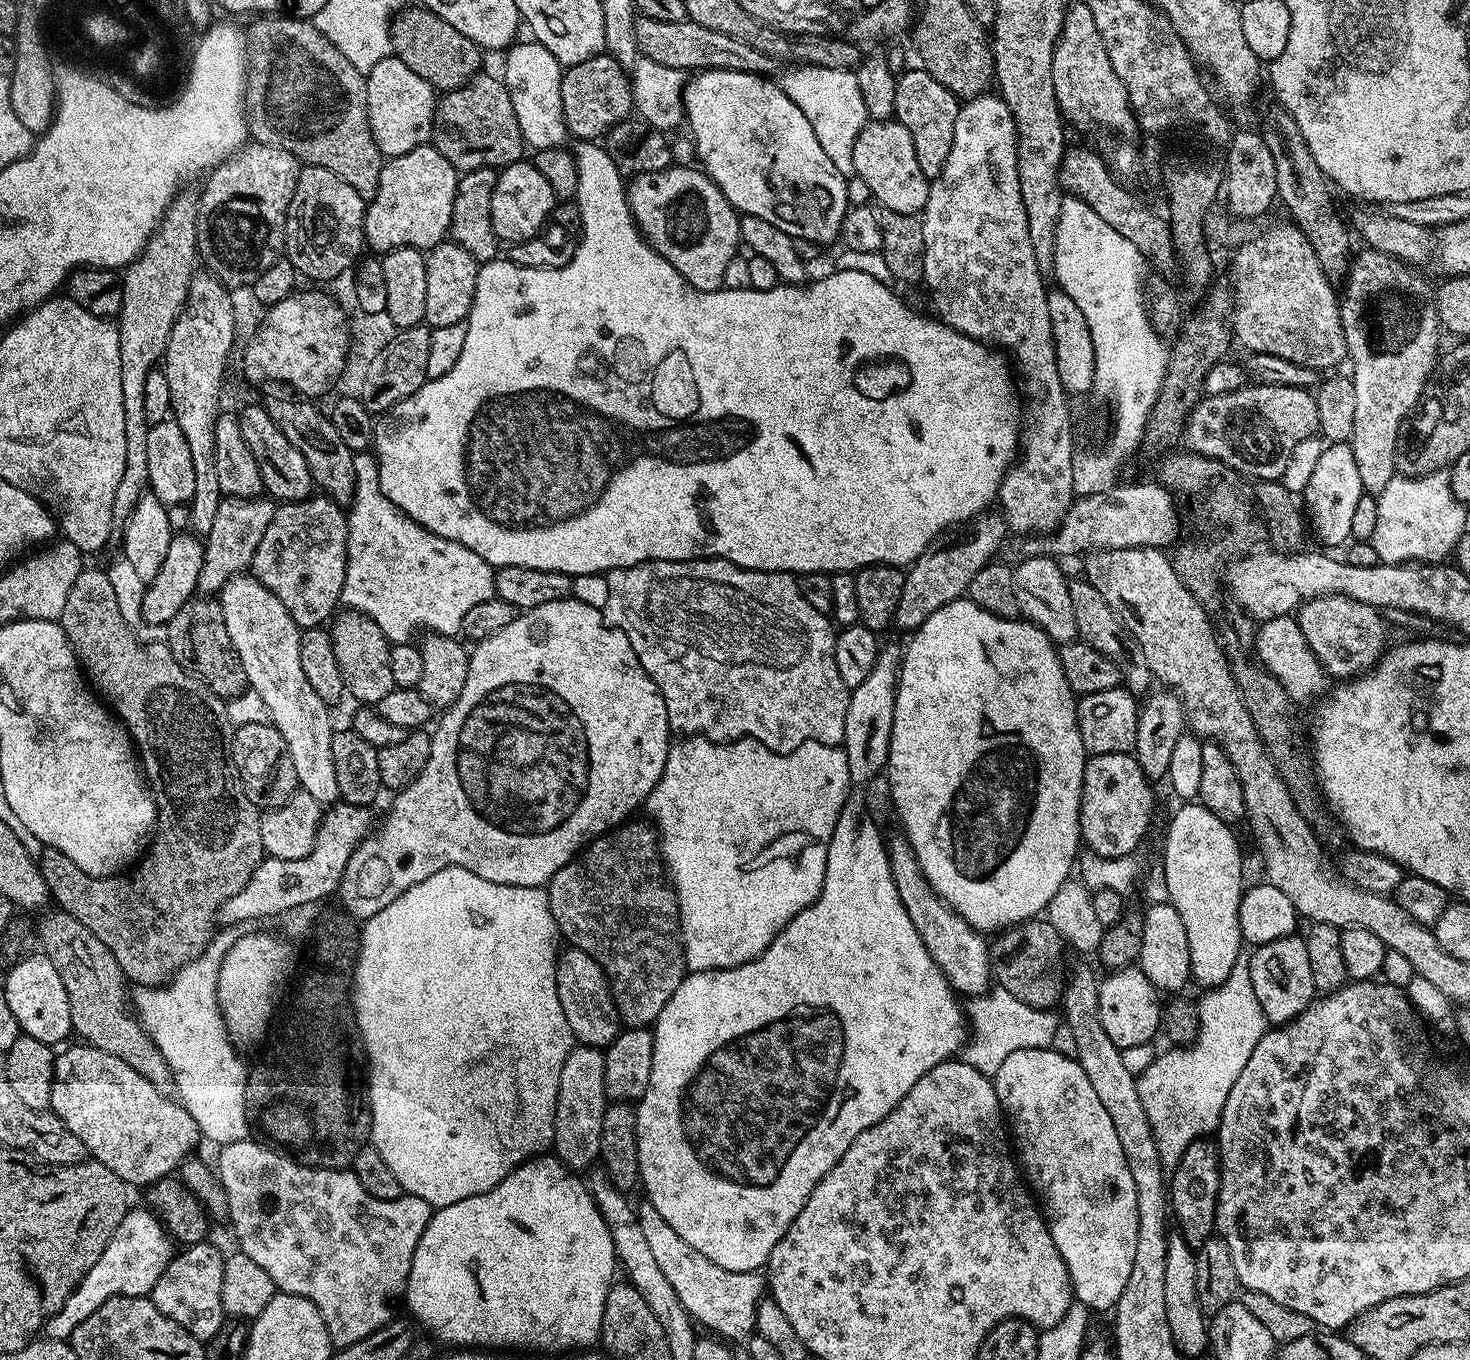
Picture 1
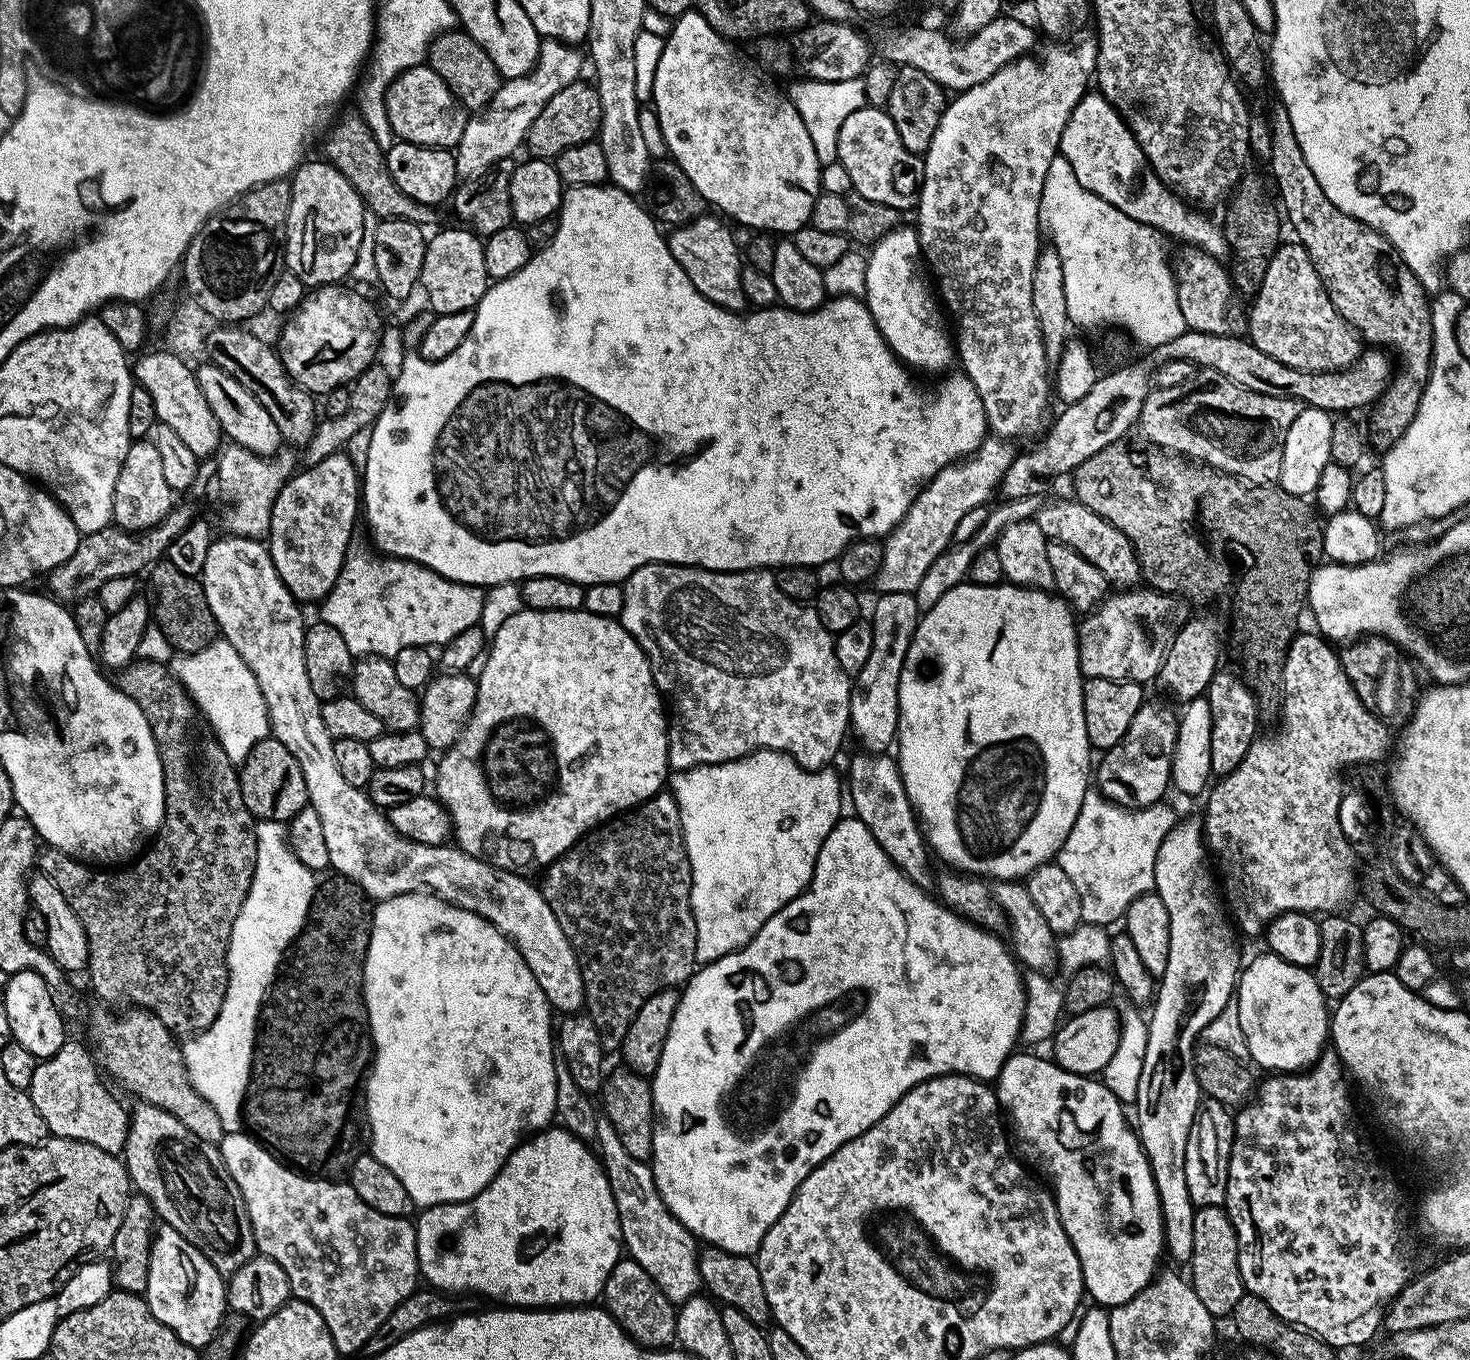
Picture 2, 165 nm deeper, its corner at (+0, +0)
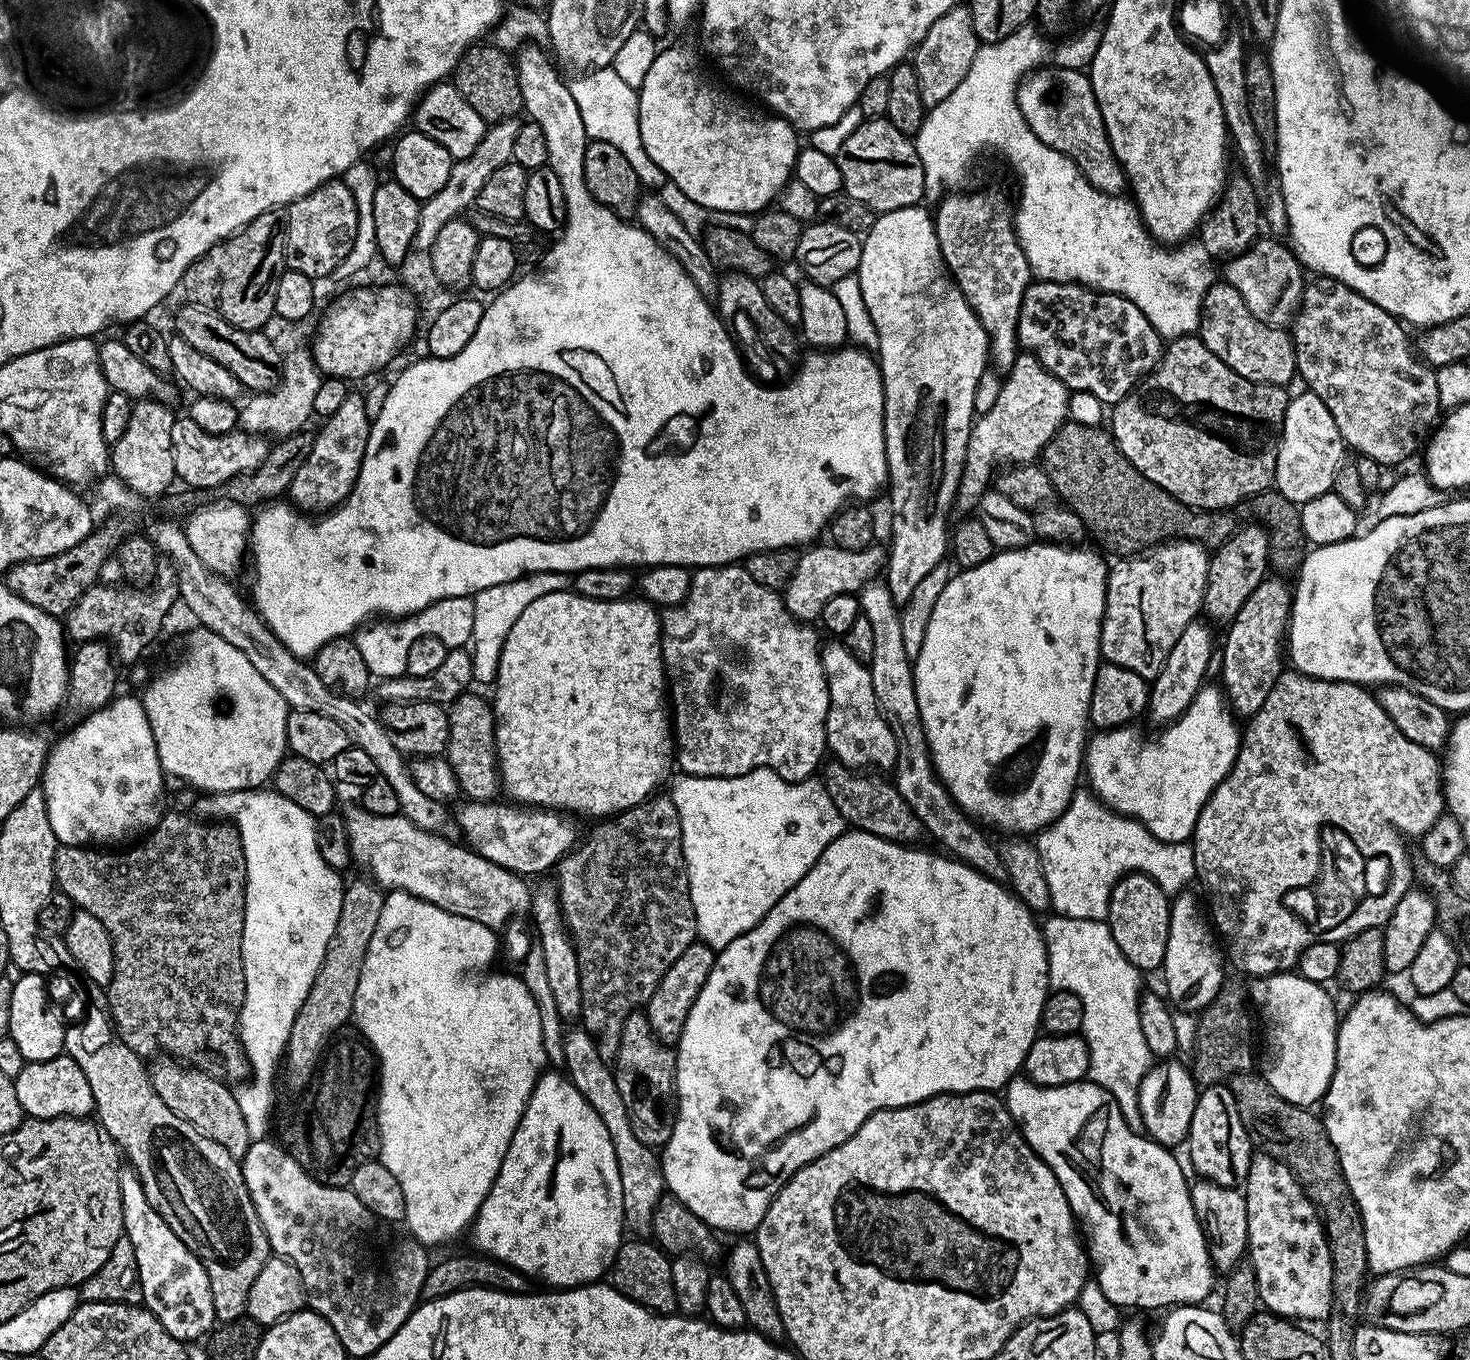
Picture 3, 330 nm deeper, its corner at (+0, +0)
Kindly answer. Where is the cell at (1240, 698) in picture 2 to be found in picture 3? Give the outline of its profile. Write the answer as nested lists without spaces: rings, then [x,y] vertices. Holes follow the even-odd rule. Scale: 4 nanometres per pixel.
[[[1276,574],[1269,575],[1259,586],[1254,589],[1254,594],[1250,594],[1250,598],[1246,598],[1246,602],[1242,602],[1242,610],[1238,610],[1238,614],[1234,617],[1231,624],[1227,625],[1226,631],[1228,632],[1224,636],[1222,641],[1222,647],[1225,652],[1225,658],[1222,663],[1222,670],[1219,679],[1222,681],[1222,691],[1235,715],[1240,718],[1250,718],[1254,714],[1258,714],[1258,710],[1262,710],[1262,702],[1266,702],[1266,697],[1270,694],[1270,690],[1274,690],[1274,682],[1280,677],[1282,671],[1282,665],[1280,665],[1280,652],[1282,656],[1282,649],[1286,644],[1286,633],[1290,623],[1290,617],[1292,614],[1292,598],[1294,595],[1293,589],[1284,580],[1279,580]]]

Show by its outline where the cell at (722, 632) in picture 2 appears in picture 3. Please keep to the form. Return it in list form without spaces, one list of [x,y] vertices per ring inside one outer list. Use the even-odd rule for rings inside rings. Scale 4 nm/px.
[[[725,564],[722,568],[698,568],[692,572],[692,585],[678,606],[663,609],[660,618],[660,649],[664,659],[666,688],[670,693],[670,708],[674,713],[674,760],[686,776],[744,776],[755,768],[773,768],[783,780],[799,782],[809,779],[821,767],[826,756],[826,718],[828,717],[828,679],[822,666],[821,649],[812,648],[816,636],[807,623],[788,613],[779,591],[758,586],[750,578],[747,567]]]

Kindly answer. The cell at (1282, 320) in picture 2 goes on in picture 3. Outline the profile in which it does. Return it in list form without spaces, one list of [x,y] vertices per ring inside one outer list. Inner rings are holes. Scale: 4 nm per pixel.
[[[1339,280],[1313,281],[1305,283],[1299,309],[1290,325],[1299,379],[1308,383],[1307,391],[1326,402],[1326,410],[1334,414],[1334,426],[1338,426],[1340,437],[1351,451],[1353,448],[1353,453],[1374,458],[1382,466],[1396,466],[1392,464],[1402,463],[1415,454],[1420,443],[1420,447],[1425,443],[1441,415],[1435,371],[1414,353],[1410,336],[1408,340],[1404,333],[1405,325],[1395,316],[1374,306]]]

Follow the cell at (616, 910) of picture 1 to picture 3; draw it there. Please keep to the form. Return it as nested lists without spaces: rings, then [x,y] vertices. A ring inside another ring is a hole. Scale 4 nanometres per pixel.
[[[653,794],[641,804],[597,823],[600,825],[567,852],[554,869],[556,899],[564,915],[564,927],[578,954],[578,978],[582,978],[580,1020],[584,1031],[594,1038],[602,1062],[609,1065],[618,1054],[626,1018],[647,1005],[650,994],[662,982],[662,974],[674,966],[686,946],[698,940],[688,867],[684,864],[682,822],[671,795],[660,795]]]

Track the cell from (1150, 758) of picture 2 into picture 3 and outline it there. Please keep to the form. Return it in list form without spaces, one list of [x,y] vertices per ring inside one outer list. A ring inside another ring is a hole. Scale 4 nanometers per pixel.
[[[1197,618],[1182,630],[1182,635],[1178,637],[1178,642],[1174,642],[1170,654],[1166,654],[1166,662],[1162,670],[1158,670],[1156,679],[1151,681],[1148,689],[1148,710],[1147,719],[1152,719],[1156,726],[1167,726],[1181,716],[1194,702],[1198,690],[1205,683],[1206,665],[1209,664],[1210,654],[1214,647],[1212,641],[1211,623]]]

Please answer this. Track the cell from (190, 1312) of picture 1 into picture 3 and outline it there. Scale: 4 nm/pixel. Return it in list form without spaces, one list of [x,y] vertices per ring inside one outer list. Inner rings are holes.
[[[130,1166],[121,1167],[120,1189],[124,1235],[128,1237],[130,1246],[134,1246],[134,1258],[138,1258],[143,1307],[154,1313],[158,1322],[162,1322],[162,1326],[166,1326],[174,1338],[185,1342],[199,1341],[196,1339],[211,1333],[217,1323],[214,1298],[210,1294],[210,1278],[202,1262],[184,1245],[182,1238],[178,1238],[178,1234],[166,1226],[158,1210],[150,1206],[136,1178],[136,1171]]]

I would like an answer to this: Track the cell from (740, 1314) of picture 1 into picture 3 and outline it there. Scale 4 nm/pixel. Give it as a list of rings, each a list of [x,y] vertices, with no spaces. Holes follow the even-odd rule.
[[[572,1026],[564,1032],[565,1062],[563,1071],[569,1080],[594,1106],[594,1114],[602,1118],[606,1130],[610,1130],[610,1142],[614,1142],[614,1158],[618,1158],[618,1178],[622,1178],[622,1206],[624,1207],[624,1223],[633,1233],[644,1234],[652,1227],[652,1215],[660,1200],[666,1194],[664,1169],[662,1160],[653,1149],[647,1148],[630,1130],[630,1114],[626,1114],[626,1102],[622,1102],[622,1094],[618,1094],[618,1082],[615,1071],[606,1062],[602,1062],[602,1054],[598,1054],[598,1046],[589,1032],[583,1027]]]

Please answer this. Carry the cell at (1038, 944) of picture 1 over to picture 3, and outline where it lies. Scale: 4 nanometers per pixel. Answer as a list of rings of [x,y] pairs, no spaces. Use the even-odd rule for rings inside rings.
[[[839,762],[825,763],[822,768],[822,783],[826,794],[830,794],[830,802],[842,814],[842,818],[853,829],[869,832],[883,840],[895,844],[916,846],[921,843],[920,836],[924,832],[922,822],[918,822],[918,814],[906,806],[906,798],[898,794],[895,783],[891,779],[879,780],[876,774],[854,774],[853,769]]]

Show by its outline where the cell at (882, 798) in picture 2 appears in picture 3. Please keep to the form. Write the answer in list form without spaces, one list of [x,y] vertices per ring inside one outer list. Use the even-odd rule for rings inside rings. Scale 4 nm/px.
[[[843,643],[832,645],[821,651],[822,666],[828,679],[828,717],[826,718],[827,751],[832,752],[839,763],[853,770],[880,770],[876,768],[896,767],[896,743],[886,718],[878,710],[874,698],[874,686],[870,682],[870,670],[865,661],[854,658]]]

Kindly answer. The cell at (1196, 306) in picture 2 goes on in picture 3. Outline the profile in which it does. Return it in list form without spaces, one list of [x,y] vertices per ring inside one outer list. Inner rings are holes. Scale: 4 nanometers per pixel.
[[[1217,282],[1210,290],[1206,290],[1200,307],[1198,335],[1206,350],[1210,350],[1210,354],[1218,354],[1218,358],[1222,358],[1222,362],[1226,362],[1226,366],[1230,366],[1234,374],[1242,374],[1242,378],[1250,382],[1288,386],[1291,385],[1292,379],[1294,381],[1297,379],[1296,345],[1292,343],[1291,335],[1283,328],[1271,328],[1269,324],[1258,322],[1258,318],[1254,318],[1254,314],[1246,310],[1246,302],[1242,302],[1242,294],[1238,294],[1238,290],[1234,290],[1234,286],[1226,282]]]

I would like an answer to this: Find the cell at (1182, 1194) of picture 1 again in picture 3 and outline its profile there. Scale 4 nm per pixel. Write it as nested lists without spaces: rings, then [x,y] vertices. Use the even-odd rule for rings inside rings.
[[[1223,1083],[1205,1087],[1197,1095],[1194,1118],[1190,1118],[1190,1130],[1186,1141],[1187,1163],[1197,1177],[1216,1183],[1218,1186],[1239,1189],[1248,1180],[1250,1162],[1254,1155],[1251,1138],[1238,1118],[1238,1106],[1234,1094]]]

